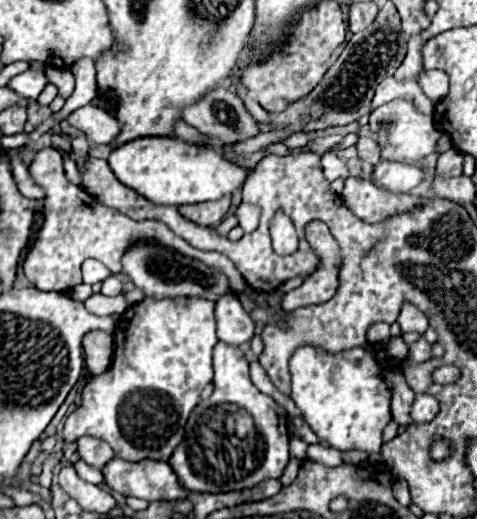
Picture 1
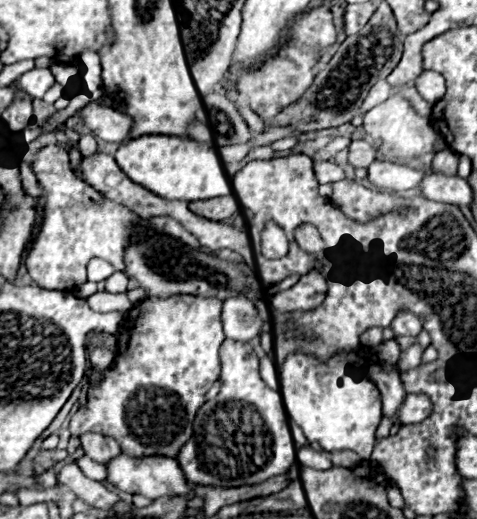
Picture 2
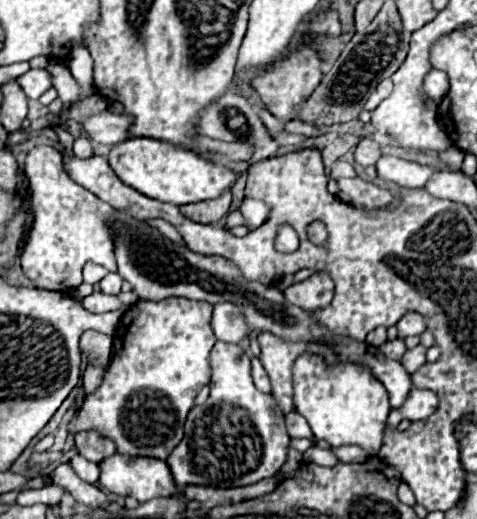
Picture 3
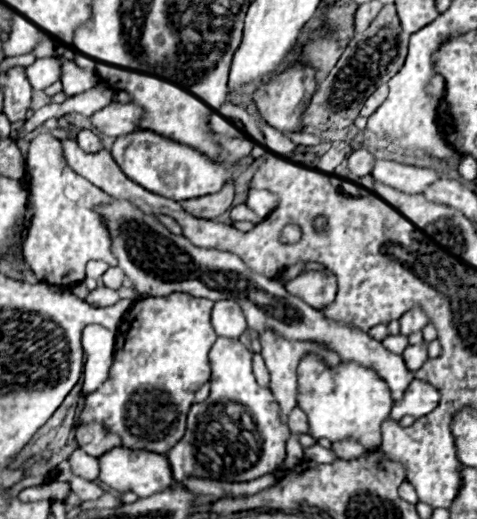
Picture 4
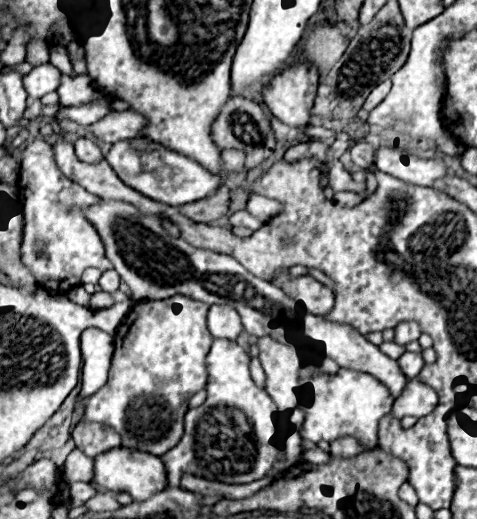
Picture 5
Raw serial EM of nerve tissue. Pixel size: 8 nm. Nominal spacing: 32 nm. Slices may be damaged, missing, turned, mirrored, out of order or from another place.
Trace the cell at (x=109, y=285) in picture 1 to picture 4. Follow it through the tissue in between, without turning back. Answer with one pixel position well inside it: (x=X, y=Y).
(x=113, y=278)

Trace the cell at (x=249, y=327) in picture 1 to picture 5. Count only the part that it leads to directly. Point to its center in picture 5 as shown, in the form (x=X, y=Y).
(x=223, y=323)

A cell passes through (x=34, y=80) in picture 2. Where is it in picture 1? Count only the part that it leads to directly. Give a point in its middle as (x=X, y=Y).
(x=29, y=85)

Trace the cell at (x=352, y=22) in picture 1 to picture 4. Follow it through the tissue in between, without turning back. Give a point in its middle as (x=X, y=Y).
(x=366, y=12)

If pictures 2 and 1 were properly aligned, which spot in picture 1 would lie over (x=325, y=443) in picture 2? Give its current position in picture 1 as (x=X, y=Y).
(x=333, y=440)

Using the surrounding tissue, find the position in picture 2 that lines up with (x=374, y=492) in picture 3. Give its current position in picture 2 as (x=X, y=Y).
(x=365, y=495)

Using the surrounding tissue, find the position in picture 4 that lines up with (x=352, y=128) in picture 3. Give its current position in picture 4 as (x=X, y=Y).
(x=348, y=136)

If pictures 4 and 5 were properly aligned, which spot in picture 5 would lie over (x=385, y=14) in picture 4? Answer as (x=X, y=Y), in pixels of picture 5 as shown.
(x=387, y=10)

